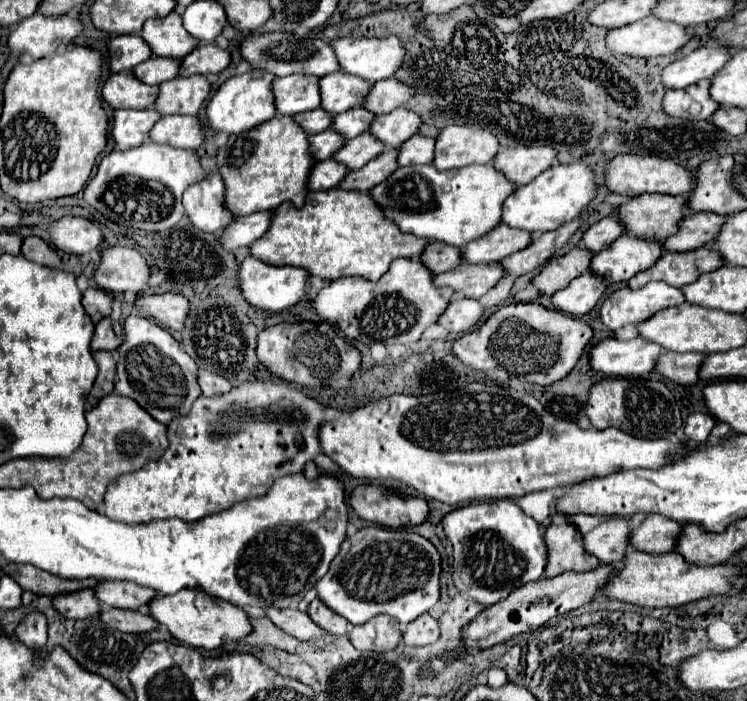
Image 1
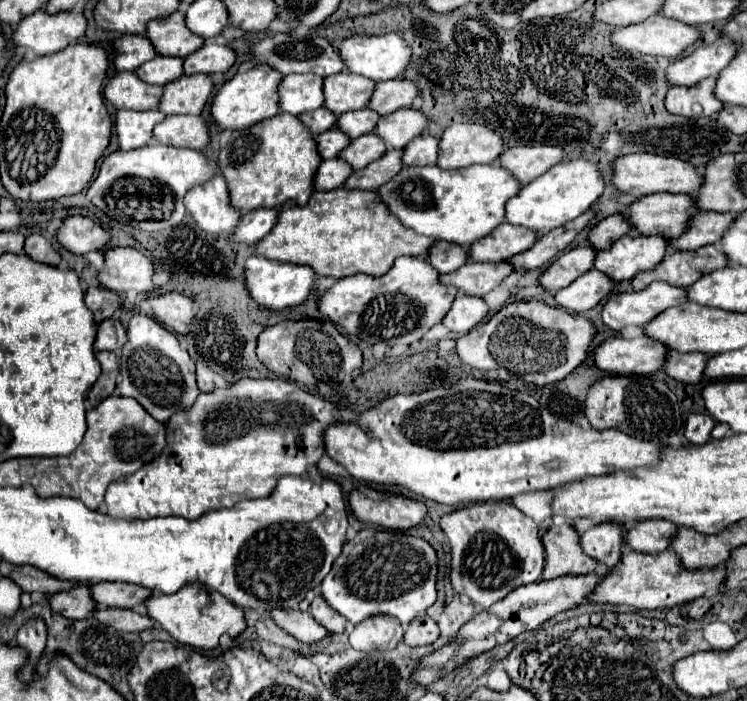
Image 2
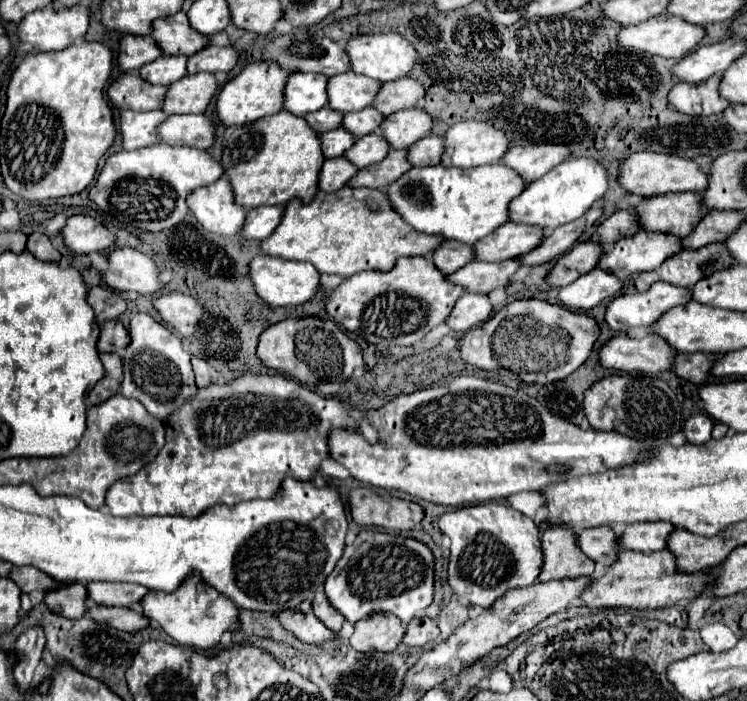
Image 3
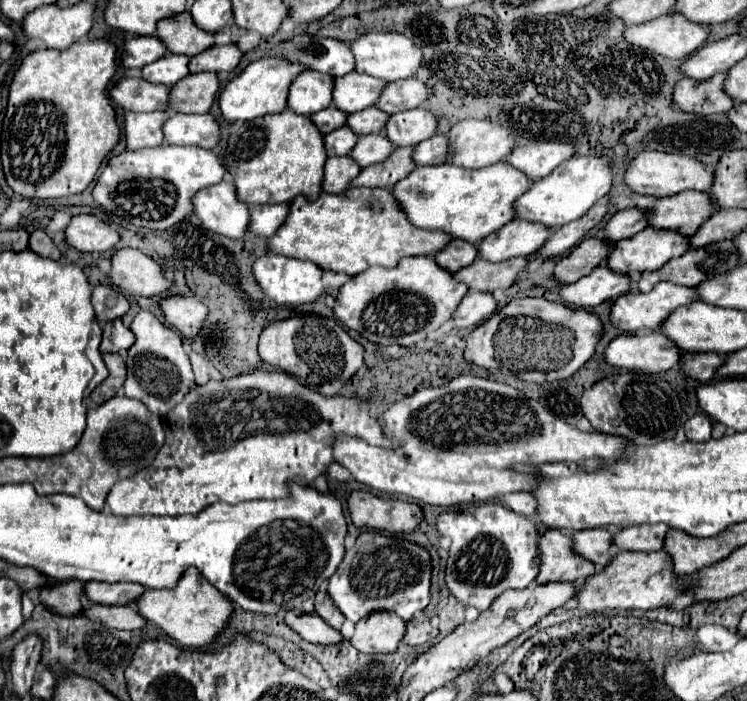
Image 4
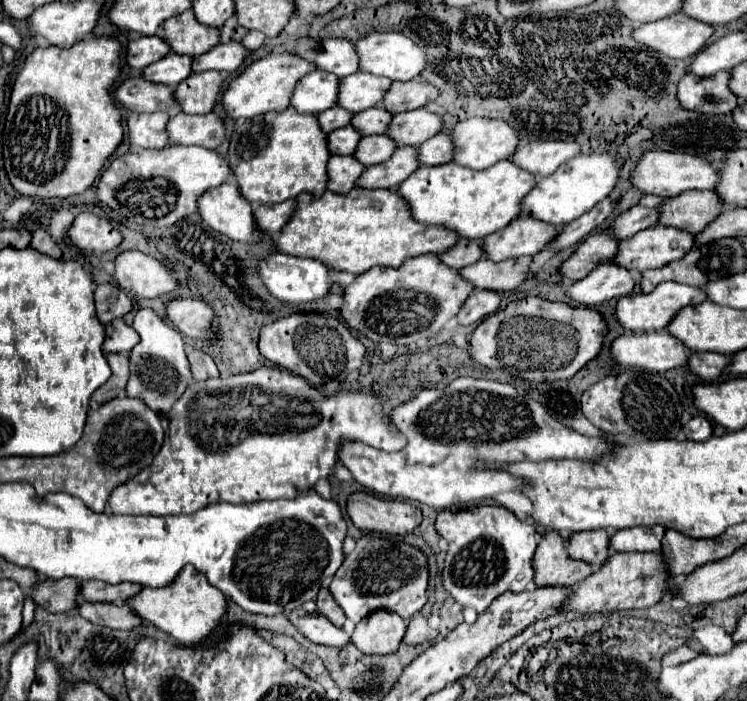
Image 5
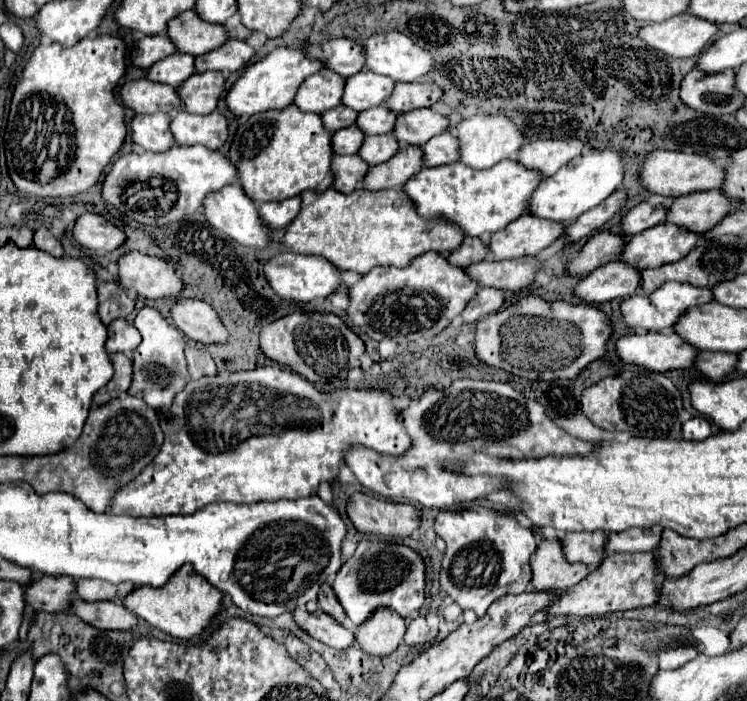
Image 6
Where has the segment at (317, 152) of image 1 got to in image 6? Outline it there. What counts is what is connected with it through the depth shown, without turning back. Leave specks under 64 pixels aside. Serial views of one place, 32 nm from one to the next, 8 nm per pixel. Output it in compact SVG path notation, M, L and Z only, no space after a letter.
M348 126L332 134L332 150L334 154L356 154L362 140L364 140L364 132L356 126Z

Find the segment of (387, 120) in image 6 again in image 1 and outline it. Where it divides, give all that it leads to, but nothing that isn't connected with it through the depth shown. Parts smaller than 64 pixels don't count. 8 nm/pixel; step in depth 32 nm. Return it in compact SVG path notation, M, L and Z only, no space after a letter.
M350 108L348 112L334 116L332 128L336 128L336 132L340 132L340 136L344 138L356 138L358 134L368 130L372 118L374 114L364 108Z

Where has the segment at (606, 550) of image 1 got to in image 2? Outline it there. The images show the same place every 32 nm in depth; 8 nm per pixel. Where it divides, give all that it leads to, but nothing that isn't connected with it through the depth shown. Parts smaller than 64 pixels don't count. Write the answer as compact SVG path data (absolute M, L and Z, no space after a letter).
M598 524L582 534L580 544L584 552L598 560L596 574L606 574L620 562L624 550L624 524Z

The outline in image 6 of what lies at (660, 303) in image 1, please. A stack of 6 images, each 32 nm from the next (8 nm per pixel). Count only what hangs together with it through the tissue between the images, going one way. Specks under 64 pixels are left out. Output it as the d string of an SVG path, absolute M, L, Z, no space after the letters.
M668 282L664 286L660 286L656 292L652 294L634 294L630 298L624 298L620 302L620 312L622 312L622 320L626 322L628 328L644 328L644 330L668 330L674 326L674 322L678 320L678 316L690 308L690 306L700 306L712 300L712 294L708 288L696 288L690 284L680 284L680 282Z

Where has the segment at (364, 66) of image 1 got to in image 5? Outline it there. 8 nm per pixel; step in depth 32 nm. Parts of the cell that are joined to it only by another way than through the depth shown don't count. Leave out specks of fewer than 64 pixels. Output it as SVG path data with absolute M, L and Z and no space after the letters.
M372 32L364 38L360 38L356 44L356 54L360 56L360 70L370 72L376 76L386 76L390 80L412 80L416 78L426 64L426 54L422 48L418 48L410 38L406 38L400 32Z

